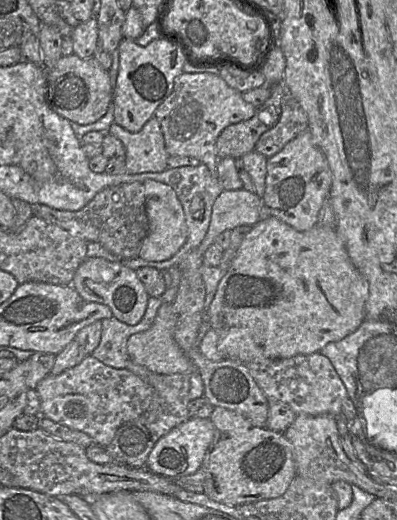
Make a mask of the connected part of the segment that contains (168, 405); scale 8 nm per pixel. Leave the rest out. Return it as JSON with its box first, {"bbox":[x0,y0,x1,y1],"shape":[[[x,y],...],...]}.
{"bbox":[105,360,192,468],"shape":[[[131,360],[128,361],[125,368],[148,383],[153,389],[153,395],[147,409],[136,419],[121,425],[105,449],[112,457],[113,463],[144,468],[148,455],[156,442],[174,427],[189,419],[188,404],[191,401],[189,391],[192,373],[158,374]]]}

